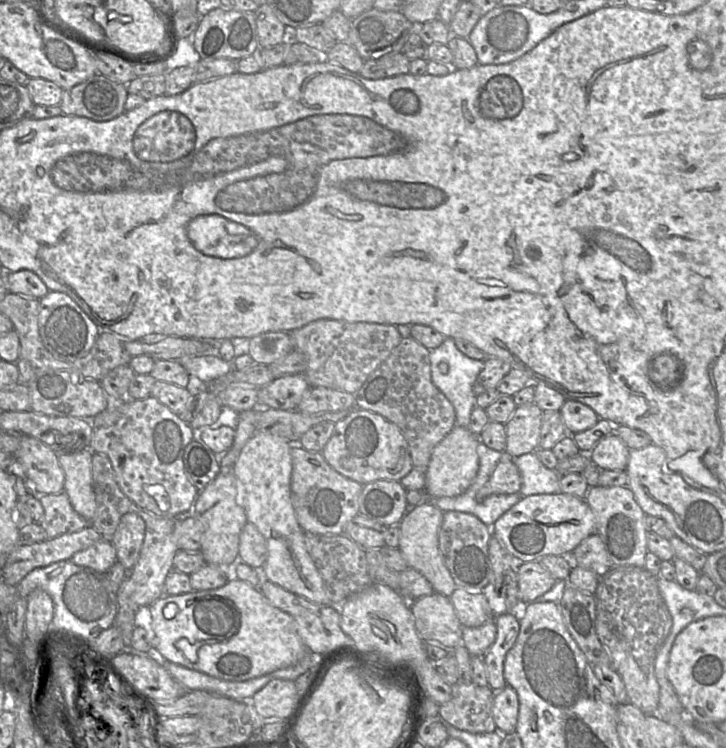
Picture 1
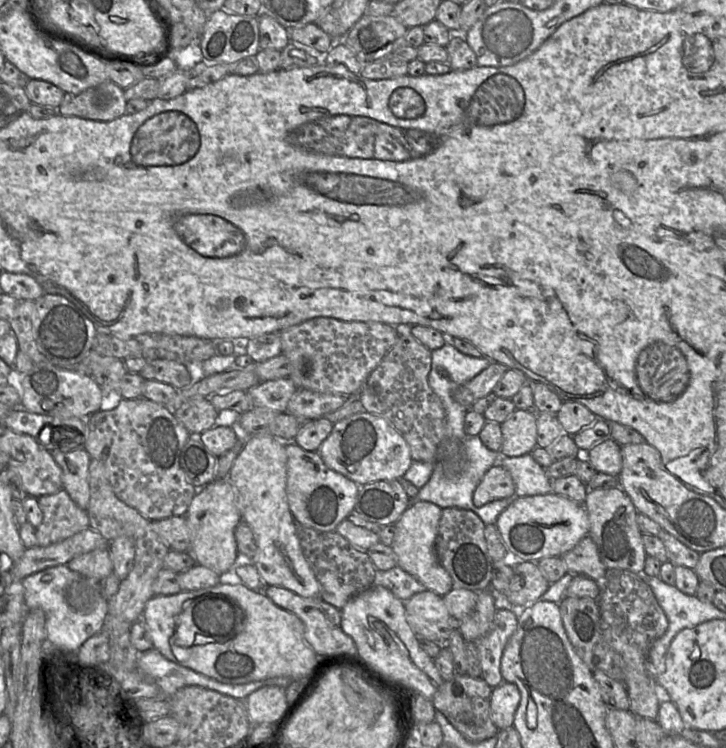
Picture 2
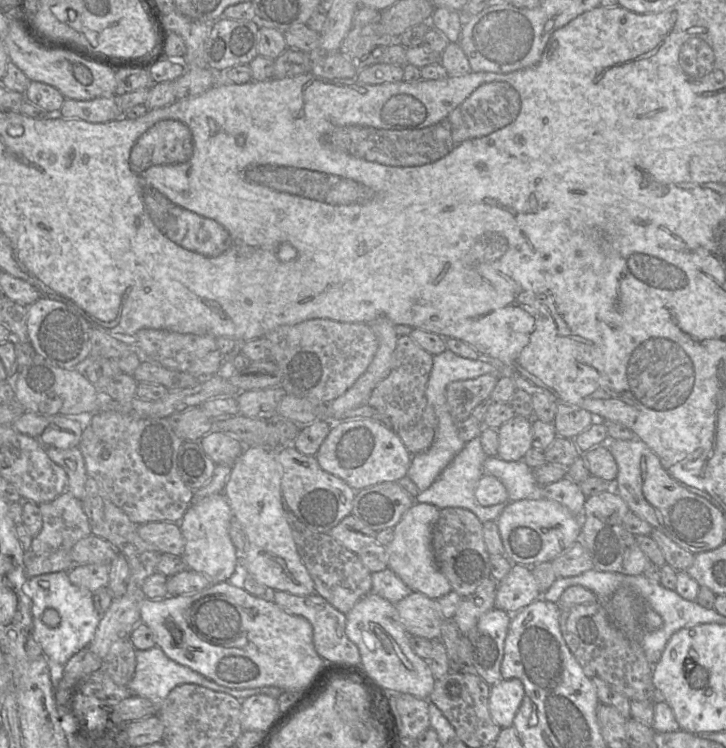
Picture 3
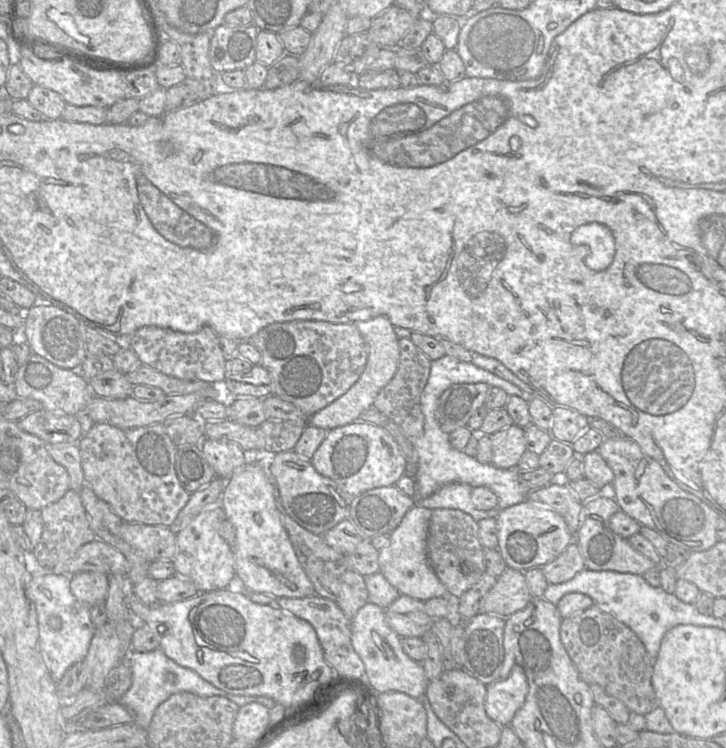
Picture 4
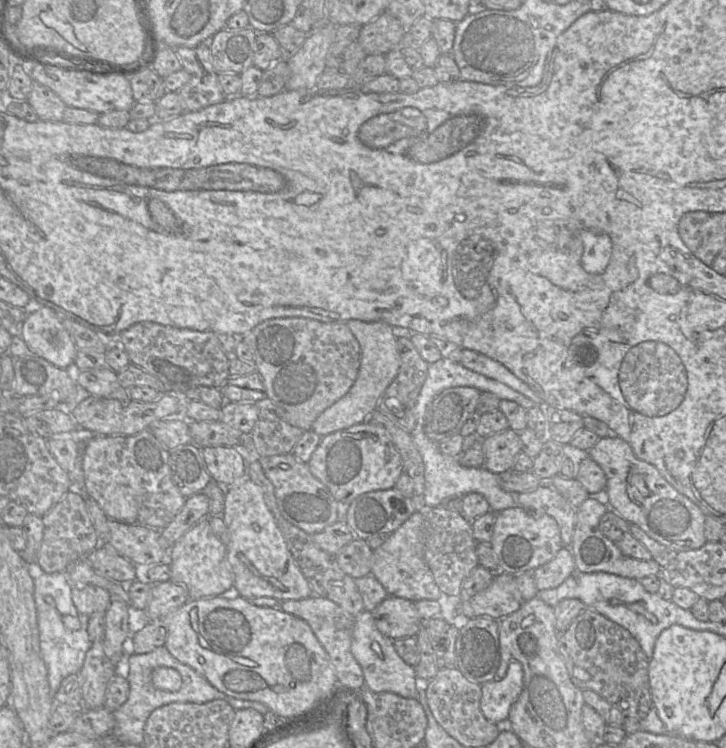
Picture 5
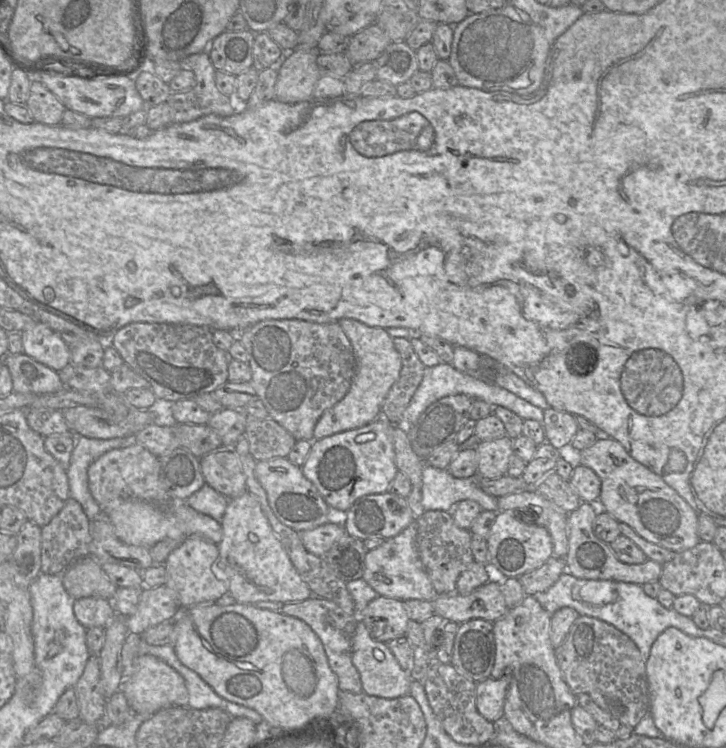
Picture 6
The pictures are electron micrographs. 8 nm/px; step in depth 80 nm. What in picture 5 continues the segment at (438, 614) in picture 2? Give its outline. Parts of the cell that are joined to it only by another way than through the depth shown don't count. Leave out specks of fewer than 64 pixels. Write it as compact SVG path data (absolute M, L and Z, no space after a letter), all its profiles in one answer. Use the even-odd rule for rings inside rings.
M388 596L373 611L378 630L390 639L416 637L423 620L414 602L395 596Z

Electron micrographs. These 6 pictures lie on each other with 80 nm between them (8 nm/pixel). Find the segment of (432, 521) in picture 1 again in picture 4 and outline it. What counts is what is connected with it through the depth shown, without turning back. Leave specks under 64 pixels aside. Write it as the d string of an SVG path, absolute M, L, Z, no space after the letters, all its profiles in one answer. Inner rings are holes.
M414 505L404 515L400 524L390 533L390 542L379 550L380 572L401 595L425 602L448 596L447 588L436 575L428 557L427 536L431 509Z

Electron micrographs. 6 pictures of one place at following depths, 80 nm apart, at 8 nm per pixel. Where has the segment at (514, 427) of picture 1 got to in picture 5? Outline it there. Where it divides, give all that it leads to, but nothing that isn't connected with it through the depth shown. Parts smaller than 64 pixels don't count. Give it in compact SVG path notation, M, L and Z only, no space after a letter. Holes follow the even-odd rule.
M508 428L482 439L485 454L484 467L493 473L503 473L513 469L517 455L521 452L519 432Z

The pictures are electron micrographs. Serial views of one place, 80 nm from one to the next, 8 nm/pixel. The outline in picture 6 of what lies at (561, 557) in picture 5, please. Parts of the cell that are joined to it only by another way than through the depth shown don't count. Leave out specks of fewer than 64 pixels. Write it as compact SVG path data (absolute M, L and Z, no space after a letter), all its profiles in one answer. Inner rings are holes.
M550 557L541 567L518 577L527 596L546 591L566 571L566 563L562 558Z

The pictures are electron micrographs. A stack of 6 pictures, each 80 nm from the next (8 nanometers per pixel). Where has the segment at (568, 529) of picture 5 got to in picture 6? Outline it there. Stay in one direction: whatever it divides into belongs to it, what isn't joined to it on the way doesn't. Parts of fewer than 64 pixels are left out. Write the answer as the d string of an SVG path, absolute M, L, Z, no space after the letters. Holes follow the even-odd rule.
M532 487L498 498L498 511L520 510L549 532L553 543L551 557L565 559L568 552L567 519L569 513L536 492Z

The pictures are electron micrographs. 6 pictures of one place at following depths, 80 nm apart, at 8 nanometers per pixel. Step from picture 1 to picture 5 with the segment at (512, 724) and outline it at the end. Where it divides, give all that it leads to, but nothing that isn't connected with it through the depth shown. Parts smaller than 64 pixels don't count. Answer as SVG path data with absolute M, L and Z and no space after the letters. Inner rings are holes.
M511 661L501 680L491 680L481 685L480 708L485 718L495 724L508 719L510 709L523 688L523 667Z

